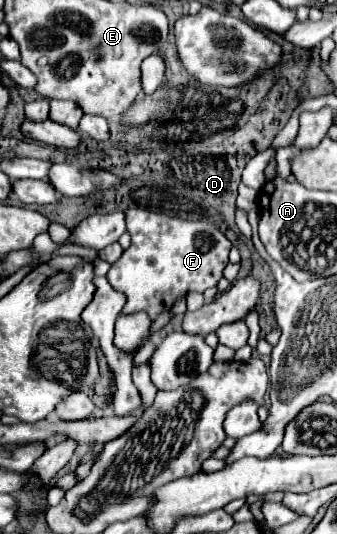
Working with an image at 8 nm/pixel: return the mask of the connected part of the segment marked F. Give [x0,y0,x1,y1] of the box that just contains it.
[107,208,231,318]

